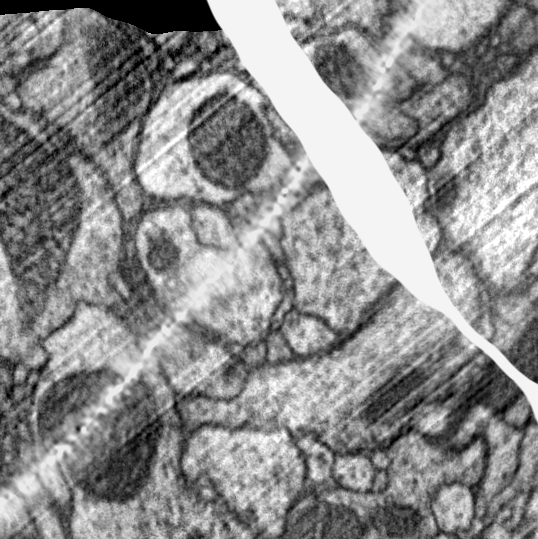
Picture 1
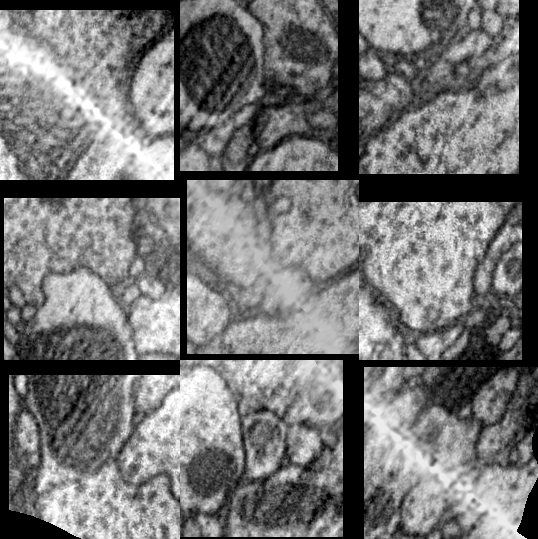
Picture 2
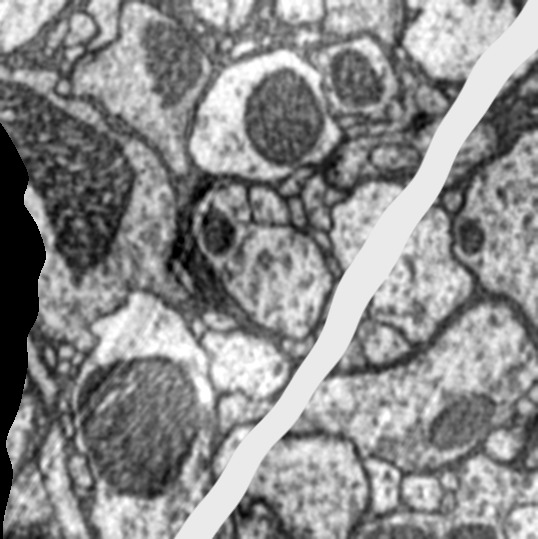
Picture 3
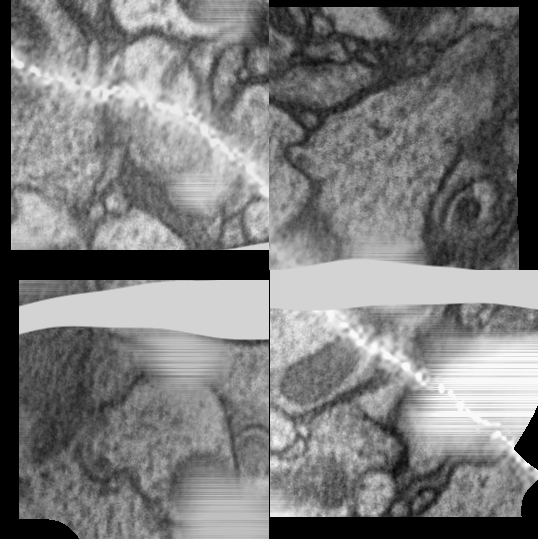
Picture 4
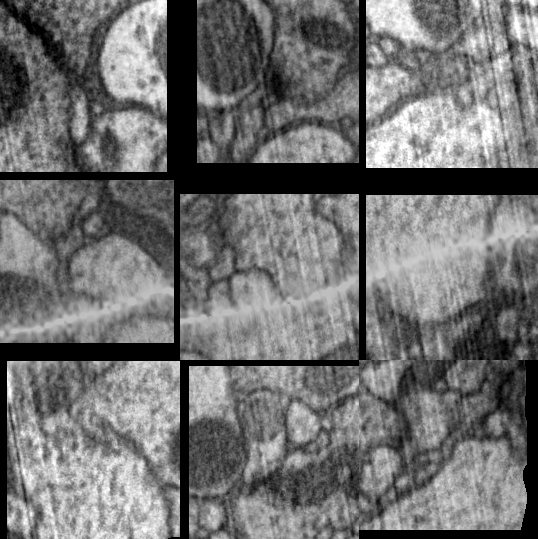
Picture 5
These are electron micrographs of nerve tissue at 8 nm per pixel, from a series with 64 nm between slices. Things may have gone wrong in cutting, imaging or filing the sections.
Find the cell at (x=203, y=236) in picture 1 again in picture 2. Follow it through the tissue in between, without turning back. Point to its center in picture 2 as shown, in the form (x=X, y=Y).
(x=192, y=165)

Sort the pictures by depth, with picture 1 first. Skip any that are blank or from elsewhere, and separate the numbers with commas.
1, 3, 2, 4, 5

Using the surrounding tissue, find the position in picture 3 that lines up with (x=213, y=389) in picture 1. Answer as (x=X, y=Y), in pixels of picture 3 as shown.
(x=257, y=389)

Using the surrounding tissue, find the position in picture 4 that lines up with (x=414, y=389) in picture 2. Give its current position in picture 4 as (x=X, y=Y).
(x=386, y=384)

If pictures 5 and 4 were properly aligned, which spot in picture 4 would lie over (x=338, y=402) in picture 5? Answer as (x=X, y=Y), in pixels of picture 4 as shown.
(x=315, y=409)

